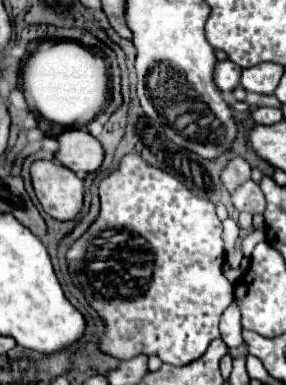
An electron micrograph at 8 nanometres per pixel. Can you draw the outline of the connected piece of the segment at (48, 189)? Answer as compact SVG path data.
M36 161L30 169L32 185L44 211L58 221L72 221L84 207L84 181L58 161Z

